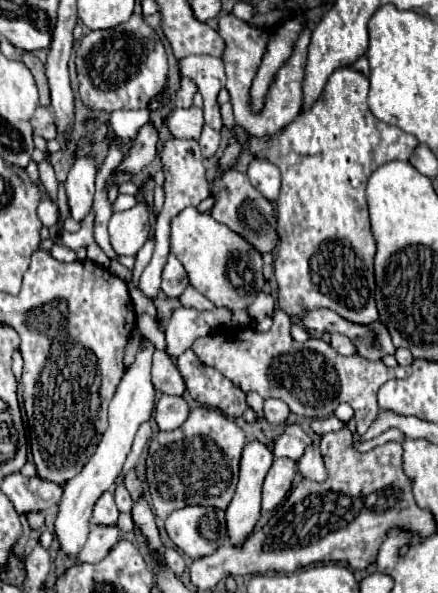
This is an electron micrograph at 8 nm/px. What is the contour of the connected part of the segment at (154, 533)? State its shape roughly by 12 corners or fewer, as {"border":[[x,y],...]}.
{"border":[[147,501],[133,505],[133,521],[149,545],[145,553],[163,551],[155,515]]}

